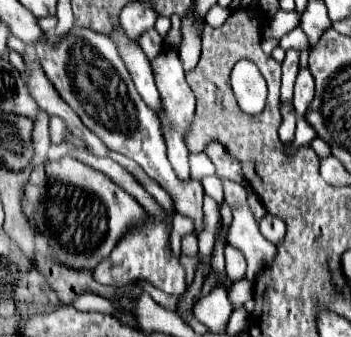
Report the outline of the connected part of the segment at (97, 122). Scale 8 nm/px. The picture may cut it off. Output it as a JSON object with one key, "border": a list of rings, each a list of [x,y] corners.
{"border":[[[73,27],[59,45],[45,45],[47,43],[39,43],[35,47],[37,57],[61,99],[111,151],[117,151],[139,163],[143,171],[173,197],[177,213],[195,221],[195,233],[199,233],[203,229],[203,185],[197,179],[179,181],[175,177],[175,169],[171,169],[171,163],[167,161],[161,123],[139,97],[135,83],[131,81],[131,75],[119,57],[119,49],[115,49],[115,41],[91,29]]]}

